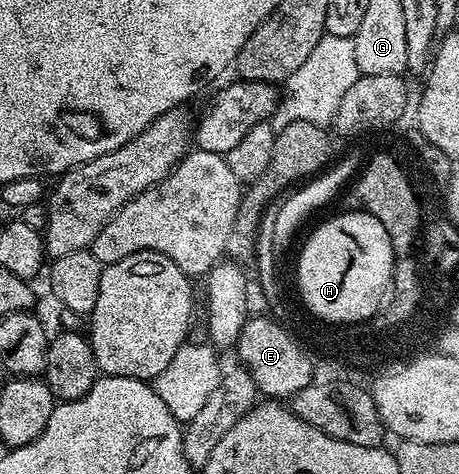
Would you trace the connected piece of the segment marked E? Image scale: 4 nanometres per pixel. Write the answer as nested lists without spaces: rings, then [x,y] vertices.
[[[249,317],[237,337],[235,353],[241,357],[240,365],[249,373],[251,380],[255,380],[258,391],[270,399],[285,400],[285,391],[298,390],[298,388],[305,385],[306,378],[309,378],[309,362],[306,361],[302,351],[295,345],[295,340],[272,317]]]

